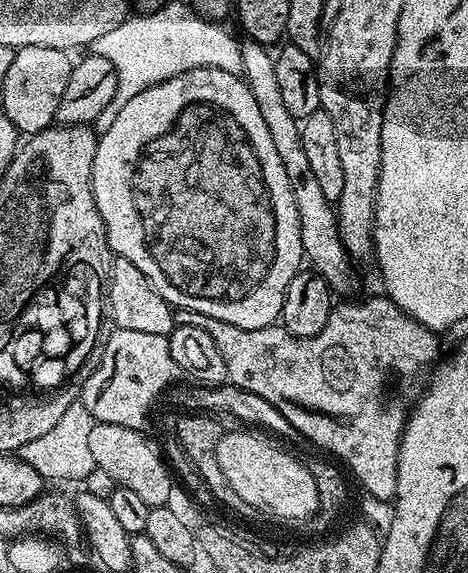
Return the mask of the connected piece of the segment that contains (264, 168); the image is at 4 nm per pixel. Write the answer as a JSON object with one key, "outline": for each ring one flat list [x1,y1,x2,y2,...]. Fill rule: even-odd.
{"outline":[[204,66,155,84,127,100,127,104,123,104,123,109,119,111,119,116,111,120,111,128,107,128,107,132,98,137,93,161,93,195,99,208,99,216,105,225,108,249,113,249,112,253,116,257,131,260,131,264,135,264,135,268,139,268,139,272,147,276,155,292,159,292,159,296,163,296,163,300,167,300,170,306,178,311,199,312,203,316,235,324,235,328,248,330,267,328,280,319,287,284,291,284,291,280,303,266,299,212,295,208,295,195,291,193,291,180,287,180,283,160,279,160,279,152,275,152,271,132,267,132,267,123,263,121,259,104,255,104,255,96,251,96,244,77]]}

